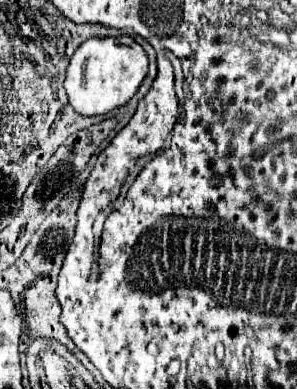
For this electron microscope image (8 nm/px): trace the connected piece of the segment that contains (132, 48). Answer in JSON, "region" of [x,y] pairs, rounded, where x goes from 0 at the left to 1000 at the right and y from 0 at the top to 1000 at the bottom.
{"region":[[[431,90],[283,105],[236,152],[215,229],[236,270],[290,301],[357,296],[424,270],[498,188],[492,131]]]}

